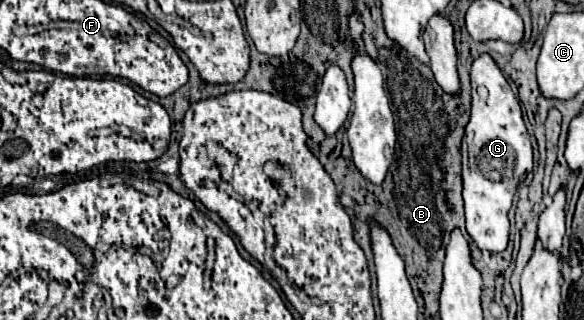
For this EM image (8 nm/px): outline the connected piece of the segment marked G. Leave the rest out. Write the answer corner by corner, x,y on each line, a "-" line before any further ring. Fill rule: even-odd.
481,54
471,68
471,88
473,88
473,108
471,120
463,136
463,202
467,232
479,250
491,254
503,252
509,244
509,220
507,212
511,208
513,196
519,182
533,168
531,140
521,116
519,100
515,98
509,82
493,62
489,54
-
477,86
489,90
489,98
481,100
477,96

